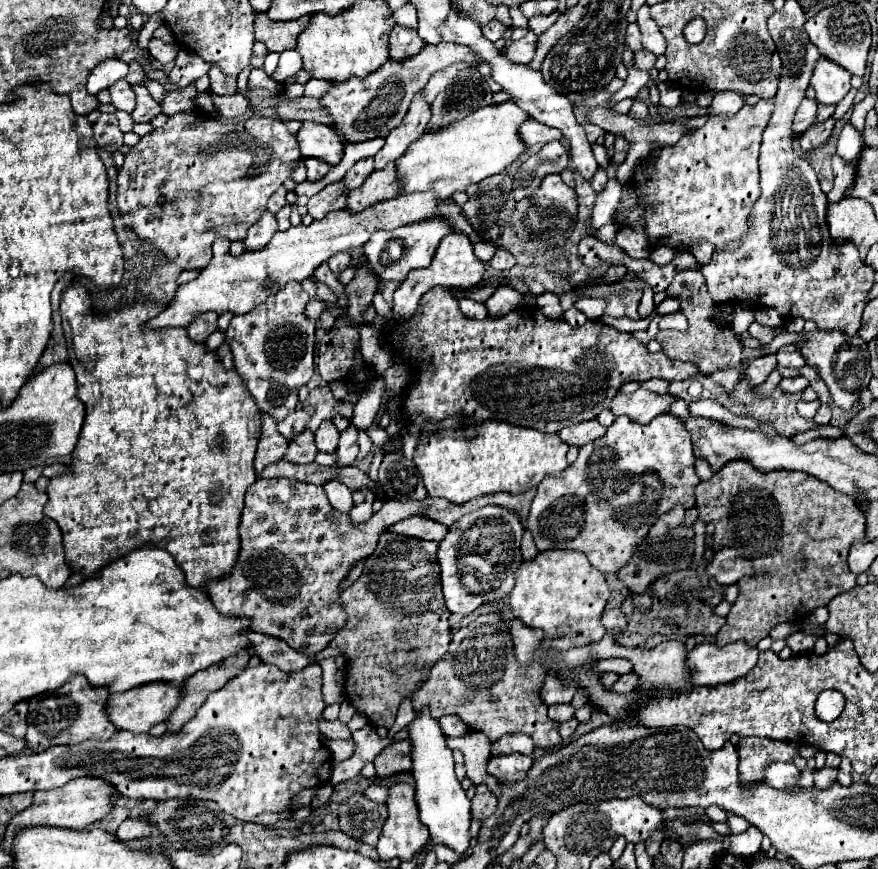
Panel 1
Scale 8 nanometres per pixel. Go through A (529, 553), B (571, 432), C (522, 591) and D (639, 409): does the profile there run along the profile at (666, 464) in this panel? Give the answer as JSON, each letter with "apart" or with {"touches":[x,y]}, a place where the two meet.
{"A":{"touches":[532,538]},"B":{"touches":[595,439]},"C":{"touches":[581,553]},"D":{"touches":[641,423]}}

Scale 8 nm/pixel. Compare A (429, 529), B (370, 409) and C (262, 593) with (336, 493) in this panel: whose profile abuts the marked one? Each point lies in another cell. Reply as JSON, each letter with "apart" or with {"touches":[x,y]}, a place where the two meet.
{"A":"apart","B":"apart","C":{"touches":[331,504]}}

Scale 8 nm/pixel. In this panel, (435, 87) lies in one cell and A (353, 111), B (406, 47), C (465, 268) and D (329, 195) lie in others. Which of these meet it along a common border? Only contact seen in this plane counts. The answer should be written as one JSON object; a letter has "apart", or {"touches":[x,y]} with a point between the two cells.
{"A":{"touches":[446,67]},"B":"apart","C":"apart","D":"apart"}

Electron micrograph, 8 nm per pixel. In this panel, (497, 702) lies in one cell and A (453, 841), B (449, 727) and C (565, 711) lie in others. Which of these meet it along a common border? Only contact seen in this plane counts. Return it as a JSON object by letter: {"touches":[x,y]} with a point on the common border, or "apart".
{"A":{"touches":[429,712]},"B":{"touches":[457,717]},"C":{"touches":[550,717]}}

